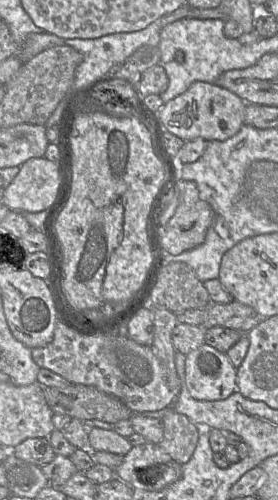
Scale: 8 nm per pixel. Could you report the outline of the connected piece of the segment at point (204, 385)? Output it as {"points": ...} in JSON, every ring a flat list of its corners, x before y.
{"points":[[203,343,186,355,185,384,196,400,225,400,237,390,237,368,226,353]]}

